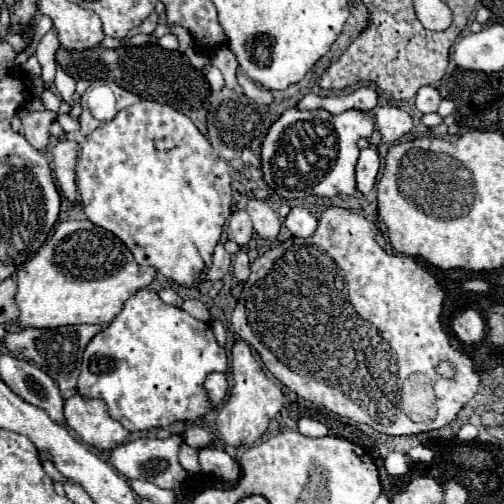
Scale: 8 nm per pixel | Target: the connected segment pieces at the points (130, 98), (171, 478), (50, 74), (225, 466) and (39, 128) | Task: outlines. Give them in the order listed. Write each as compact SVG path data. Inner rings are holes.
M95 80L91 86L85 90L81 96L81 134L91 134L99 124L113 120L113 116L127 108L133 106L142 98L119 88L115 82L105 82L105 80Z
M171 436L167 440L139 438L139 440L133 440L133 442L125 442L125 444L115 446L111 450L111 464L127 480L143 478L143 480L149 480L149 482L153 482L157 486L163 486L167 490L177 490L183 484L183 480L187 478L187 472L181 468L179 460L177 460L177 452L179 452L181 444L183 444L181 436Z
M55 30L47 32L37 46L35 54L37 54L37 58L39 58L39 63L42 67L41 78L43 78L43 82L45 82L45 89L50 89L53 85L56 74L54 54L55 50L59 47L59 36L55 34Z
M201 448L199 462L201 462L203 472L207 472L207 474L215 474L231 484L235 484L239 480L239 464L225 450Z
M21 110L19 118L23 122L23 136L29 140L33 148L37 148L41 154L49 152L49 126L55 122L59 114L57 112L27 112Z

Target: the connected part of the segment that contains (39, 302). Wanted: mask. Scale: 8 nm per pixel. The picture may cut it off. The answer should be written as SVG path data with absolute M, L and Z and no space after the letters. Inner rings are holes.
M65 220L57 224L39 252L15 272L15 278L15 306L19 308L17 324L21 328L59 328L69 324L97 324L105 328L121 312L129 296L153 282L155 270L151 266L139 266L129 248L111 232L91 224L89 220Z

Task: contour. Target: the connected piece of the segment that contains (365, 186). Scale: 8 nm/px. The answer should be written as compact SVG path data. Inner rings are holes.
M365 148L361 150L359 162L357 162L357 190L361 190L363 194L369 194L375 178L379 172L379 156L375 148Z

